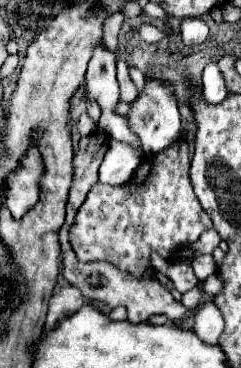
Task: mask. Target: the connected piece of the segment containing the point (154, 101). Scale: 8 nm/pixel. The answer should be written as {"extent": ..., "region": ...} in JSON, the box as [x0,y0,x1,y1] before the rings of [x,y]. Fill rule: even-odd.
{"extent":[127,80,181,154],"region":[[[147,80],[145,90],[139,94],[139,98],[131,104],[131,112],[127,114],[131,128],[139,134],[145,154],[147,152],[159,152],[167,148],[169,144],[175,144],[181,138],[181,114],[177,110],[177,102],[171,90],[167,90],[157,80]]]}

